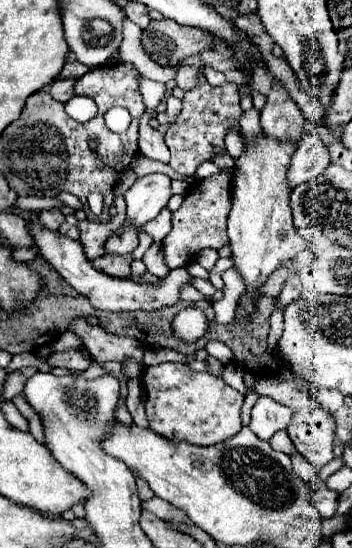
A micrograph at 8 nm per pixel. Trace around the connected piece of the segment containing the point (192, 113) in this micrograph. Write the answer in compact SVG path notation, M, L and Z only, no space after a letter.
M200 68L200 80L202 80L202 84L198 88L186 92L186 96L182 100L182 112L180 112L178 120L166 132L166 144L172 152L170 166L176 172L188 174L188 176L192 176L202 162L212 160L214 154L226 152L224 138L230 130L236 130L242 134L240 124L238 124L238 120L242 116L240 88L236 84L228 84L228 82L222 86L210 86L202 74L202 68Z

